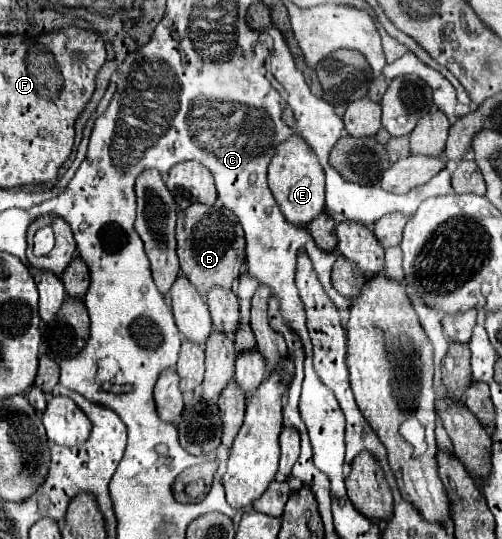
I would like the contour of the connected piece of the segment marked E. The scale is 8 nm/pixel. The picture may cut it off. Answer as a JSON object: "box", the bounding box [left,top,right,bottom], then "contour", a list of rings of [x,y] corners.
{"box":[269,134,325,226],"contour":[[[299,134],[289,136],[277,146],[277,152],[269,164],[269,188],[281,206],[285,218],[297,226],[309,224],[317,218],[325,206],[325,174],[315,152]]]}

